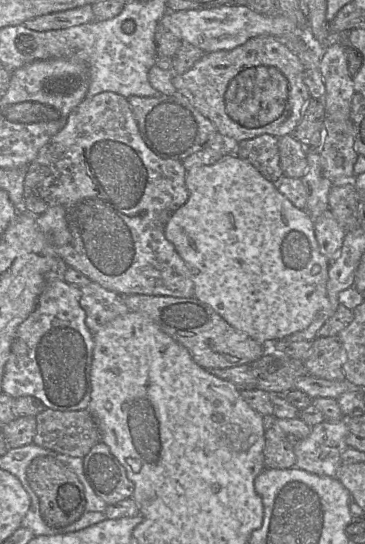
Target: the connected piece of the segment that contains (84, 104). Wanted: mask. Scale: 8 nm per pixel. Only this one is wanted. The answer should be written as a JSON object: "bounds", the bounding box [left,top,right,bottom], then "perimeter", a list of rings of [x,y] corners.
{"bounds":[22,92,194,297],"perimeter":[[[104,92],[93,97],[86,97],[68,116],[65,126],[55,134],[40,150],[37,157],[27,166],[24,179],[22,210],[40,215],[48,208],[61,205],[66,209],[71,241],[59,248],[60,258],[71,268],[83,273],[92,282],[98,283],[107,290],[120,294],[162,295],[172,297],[194,296],[194,283],[184,260],[180,257],[173,244],[167,240],[164,231],[172,214],[185,204],[189,198],[186,187],[187,171],[182,161],[166,159],[157,155],[143,140],[137,120],[126,98],[113,93]]]}

